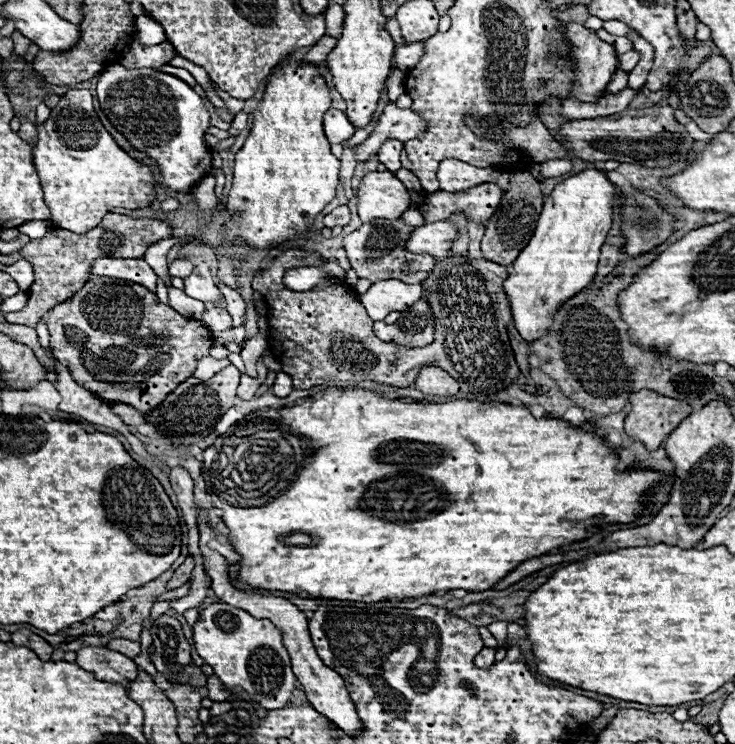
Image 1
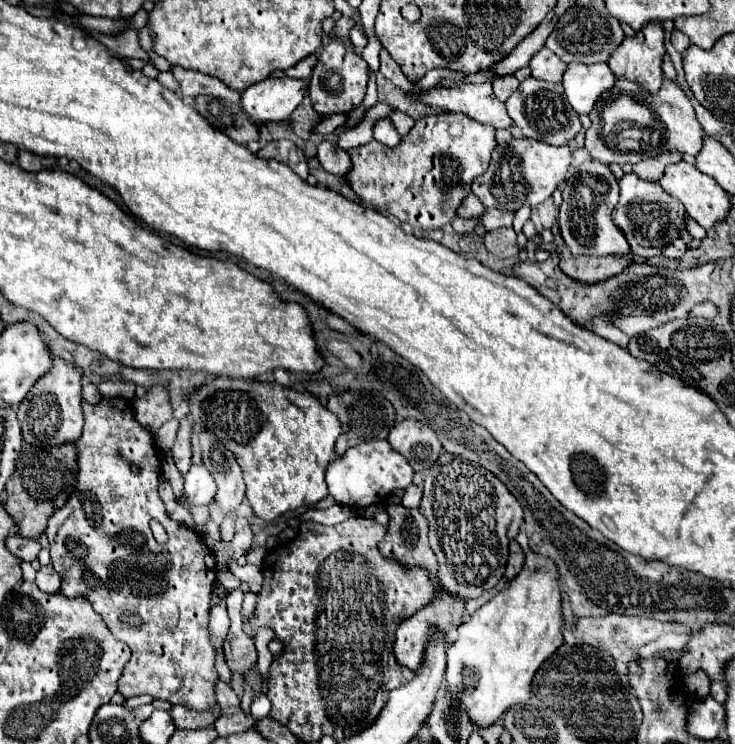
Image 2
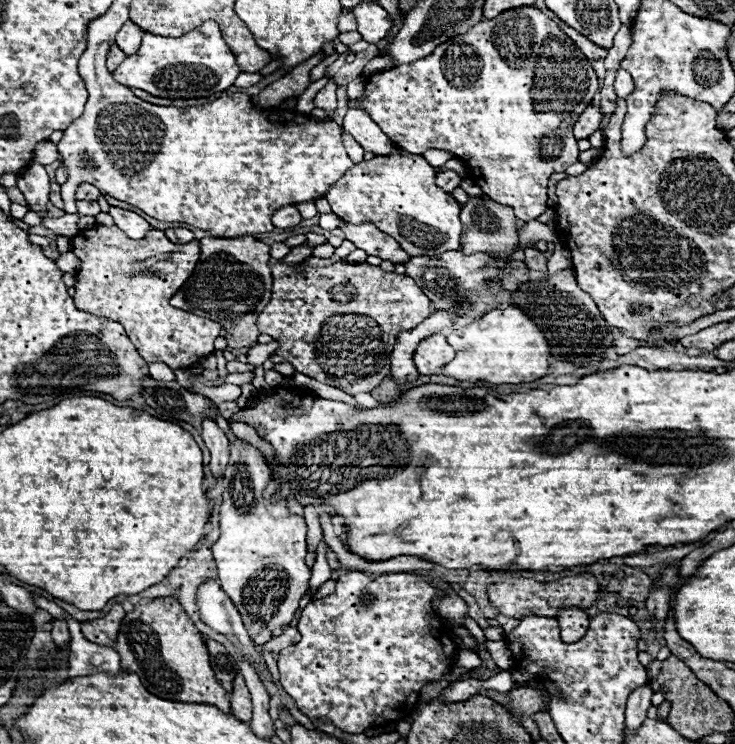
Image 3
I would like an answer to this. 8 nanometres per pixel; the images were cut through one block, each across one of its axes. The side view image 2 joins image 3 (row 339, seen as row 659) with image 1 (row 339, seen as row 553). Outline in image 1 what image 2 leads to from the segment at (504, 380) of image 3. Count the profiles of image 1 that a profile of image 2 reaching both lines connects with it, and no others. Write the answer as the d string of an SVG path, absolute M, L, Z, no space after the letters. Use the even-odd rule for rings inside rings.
M592 168L558 182L544 200L534 236L512 264L512 274L504 282L516 330L526 342L544 336L550 330L550 312L554 312L562 300L586 288L594 278L600 246L612 226L612 208L618 196L608 176Z

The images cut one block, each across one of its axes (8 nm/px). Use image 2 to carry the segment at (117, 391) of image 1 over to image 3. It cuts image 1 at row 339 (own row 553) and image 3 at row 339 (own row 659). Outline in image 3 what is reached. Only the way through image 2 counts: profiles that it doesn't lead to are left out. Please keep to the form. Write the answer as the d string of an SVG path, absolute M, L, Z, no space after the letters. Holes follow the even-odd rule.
M96 224L74 236L72 252L80 258L74 284L76 308L120 322L146 364L164 362L172 370L190 368L214 352L214 340L222 326L178 310L168 302L194 272L200 256L198 240L182 246L172 244L162 230L152 230L142 240L130 240L116 226Z

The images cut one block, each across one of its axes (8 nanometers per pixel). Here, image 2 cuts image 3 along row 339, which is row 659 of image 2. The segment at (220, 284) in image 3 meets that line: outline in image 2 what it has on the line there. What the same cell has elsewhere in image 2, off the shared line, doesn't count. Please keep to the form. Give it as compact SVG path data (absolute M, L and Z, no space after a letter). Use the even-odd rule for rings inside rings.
M232 590L226 598L230 604L230 632L226 636L226 664L232 672L248 676L256 668L258 652L254 642L242 632L242 590Z

